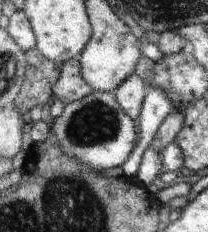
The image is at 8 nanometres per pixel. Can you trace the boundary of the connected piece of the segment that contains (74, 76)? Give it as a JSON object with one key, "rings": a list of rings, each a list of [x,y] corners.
{"rings":[[[69,60],[63,65],[62,78],[56,86],[55,95],[64,103],[84,99],[92,94],[92,86],[81,74],[81,62],[79,60]]]}

